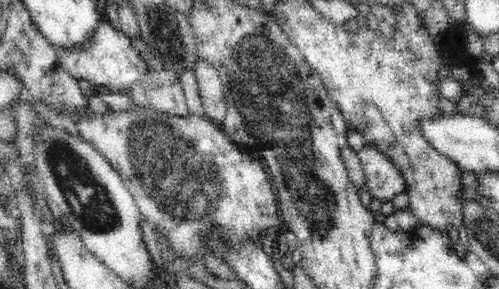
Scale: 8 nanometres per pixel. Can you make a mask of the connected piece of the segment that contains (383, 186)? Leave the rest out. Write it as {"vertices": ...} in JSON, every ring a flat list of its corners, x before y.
{"vertices":[[364,145,357,155,365,175,365,186,372,199,385,202,405,192,405,180,400,172,374,147]]}

